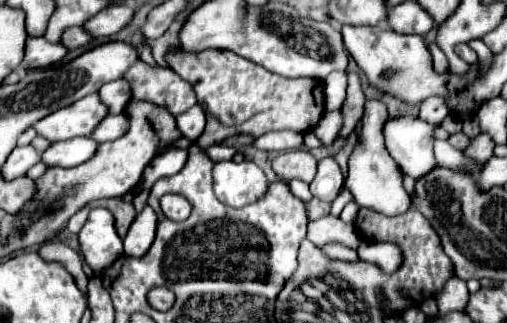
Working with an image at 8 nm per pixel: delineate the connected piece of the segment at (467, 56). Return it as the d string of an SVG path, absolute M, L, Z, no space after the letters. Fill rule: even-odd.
M456 44L456 46L454 46L454 52L456 52L464 62L468 62L468 64L476 64L476 62L478 62L476 52L474 52L468 44Z

